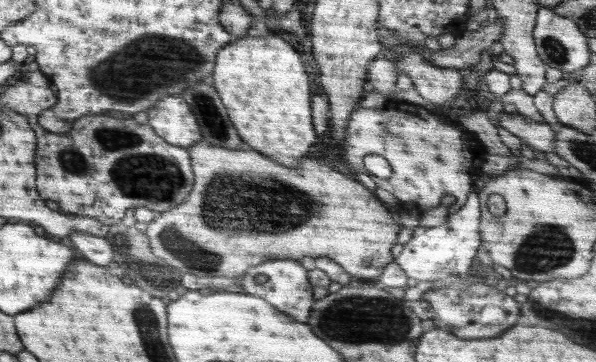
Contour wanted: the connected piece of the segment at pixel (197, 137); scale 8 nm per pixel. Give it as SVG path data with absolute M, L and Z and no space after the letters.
M181 95L160 99L147 115L148 124L167 143L188 149L202 141L197 116Z

